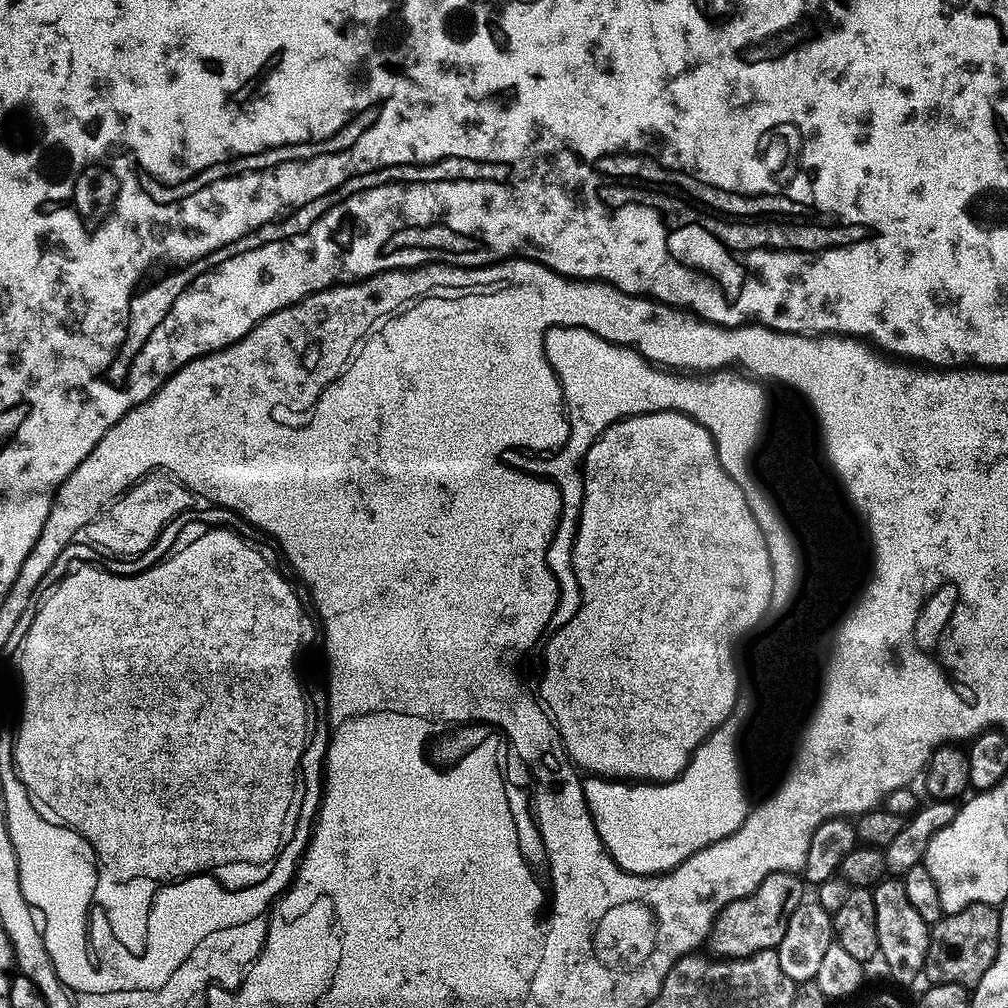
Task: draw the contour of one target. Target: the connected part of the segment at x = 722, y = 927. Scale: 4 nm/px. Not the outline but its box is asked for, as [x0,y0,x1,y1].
[711,872,805,958]

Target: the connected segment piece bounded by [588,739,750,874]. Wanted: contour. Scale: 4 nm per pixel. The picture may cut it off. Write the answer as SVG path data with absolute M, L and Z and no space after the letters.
M708 740L700 748L700 756L694 757L692 763L692 772L688 772L684 776L684 780L679 780L675 786L669 788L620 788L618 782L602 782L594 780L588 783L588 796L590 803L594 805L596 811L596 823L606 841L606 848L614 853L614 865L619 871L629 872L630 874L658 874L659 872L670 872L673 868L679 866L682 862L686 862L686 858L690 858L694 854L698 854L698 850L706 850L706 846L710 846L714 842L718 842L722 838L726 838L730 834L734 834L742 826L742 822L748 817L750 811L750 792L746 788L740 792L740 776L736 776L736 764L732 764L732 756L724 756L724 752L716 752L716 740Z

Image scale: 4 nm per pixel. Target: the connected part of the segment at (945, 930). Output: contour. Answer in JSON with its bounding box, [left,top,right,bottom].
[923,904,1000,990]

